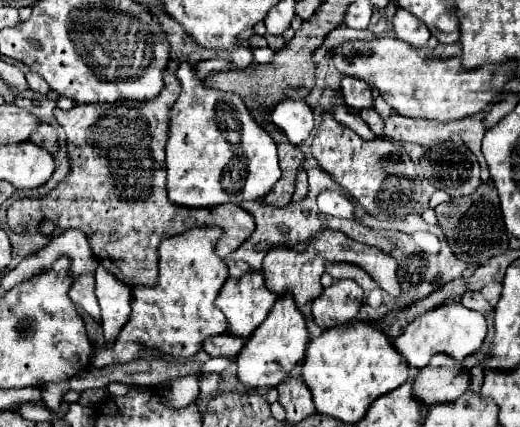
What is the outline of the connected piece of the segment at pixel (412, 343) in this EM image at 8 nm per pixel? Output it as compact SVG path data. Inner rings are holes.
M457 301L445 303L441 307L435 307L427 313L423 313L421 317L413 319L399 337L393 339L395 349L399 351L399 355L411 365L411 367L425 367L425 363L429 363L429 359L437 353L447 353L457 361L463 361L467 355L475 353L481 345L483 339L487 335L487 323L485 317L477 311L471 311L467 307L463 307Z

